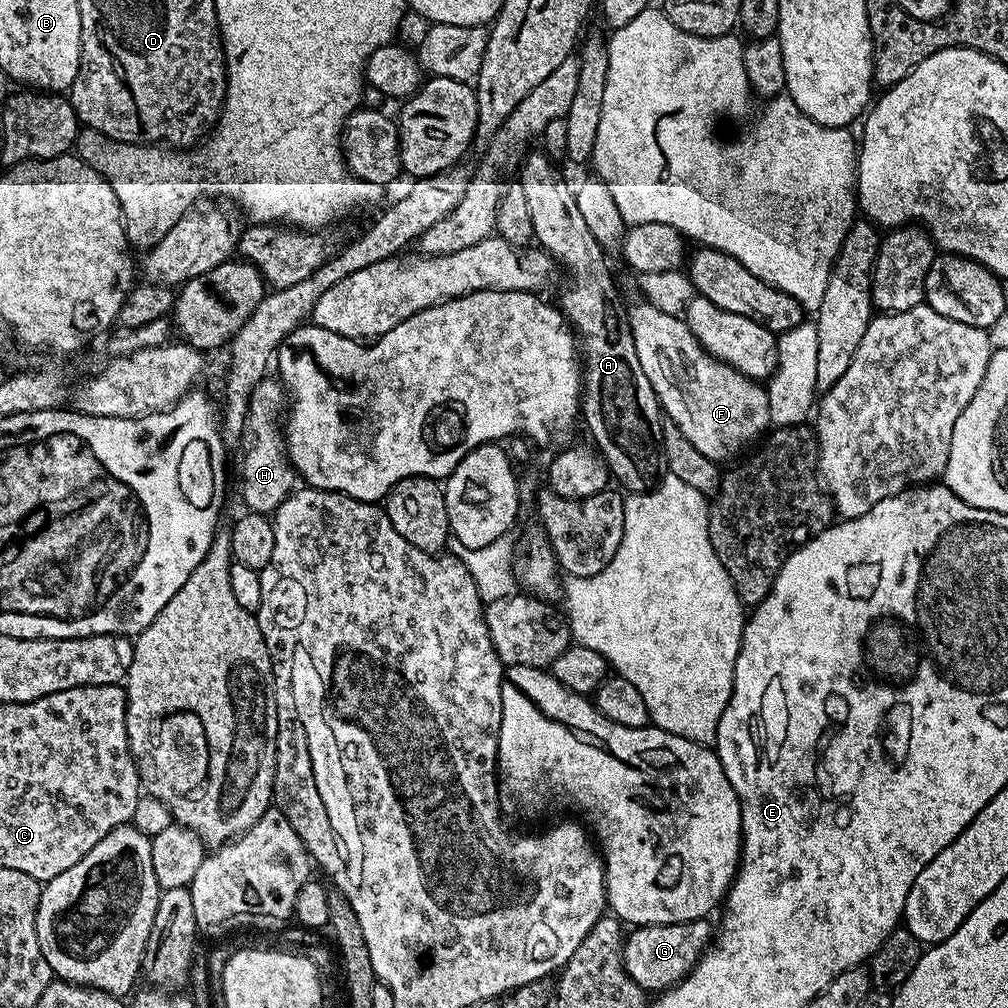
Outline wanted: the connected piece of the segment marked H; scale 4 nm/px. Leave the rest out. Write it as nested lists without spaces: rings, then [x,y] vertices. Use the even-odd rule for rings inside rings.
[[[265,378],[249,398],[242,437],[244,457],[240,460],[240,496],[247,511],[275,513],[276,508],[298,487],[298,473],[288,461],[282,435],[282,409],[285,404],[286,389],[276,378]]]

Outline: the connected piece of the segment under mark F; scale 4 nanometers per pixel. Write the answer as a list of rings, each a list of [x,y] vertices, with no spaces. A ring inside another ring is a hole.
[[[645,300],[638,302],[628,310],[631,333],[634,334],[634,348],[637,351],[638,362],[641,363],[646,378],[654,387],[655,396],[659,398],[665,417],[678,426],[682,434],[685,434],[686,438],[697,447],[698,452],[705,454],[706,458],[722,464],[725,463],[724,460],[736,455],[739,457],[742,454],[740,452],[754,440],[759,441],[771,425],[767,389],[761,383],[747,378],[730,365],[707,353],[692,334],[685,319],[666,314],[665,311],[650,306]]]

